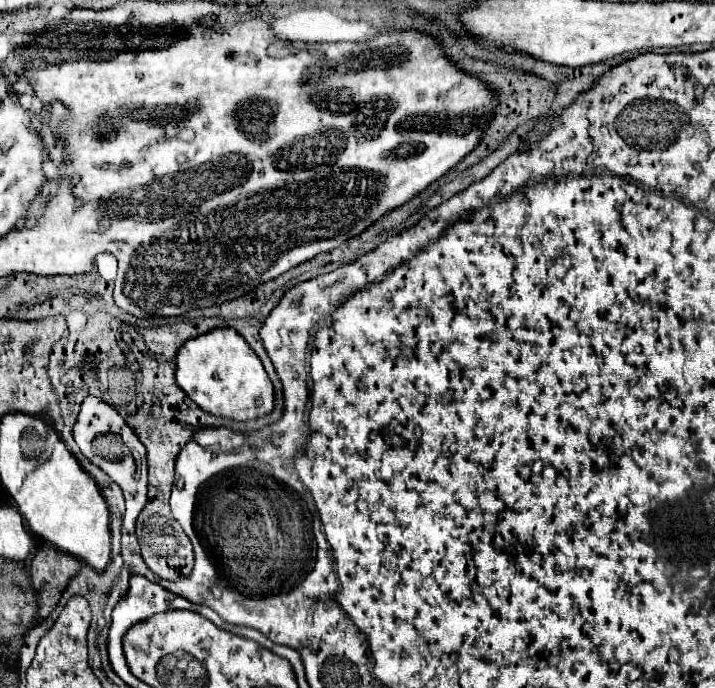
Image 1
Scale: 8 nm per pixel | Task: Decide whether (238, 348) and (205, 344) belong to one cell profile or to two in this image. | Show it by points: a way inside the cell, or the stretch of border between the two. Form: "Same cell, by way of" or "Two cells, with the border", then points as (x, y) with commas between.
Same cell, by way of (222, 344)

